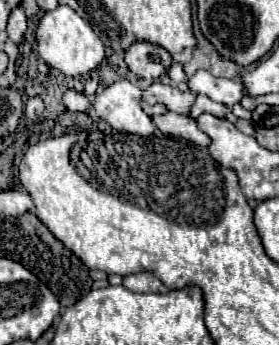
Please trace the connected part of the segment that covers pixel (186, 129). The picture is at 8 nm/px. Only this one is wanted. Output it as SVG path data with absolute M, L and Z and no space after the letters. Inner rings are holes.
M168 112L164 116L154 116L152 120L164 136L183 138L198 144L198 146L204 146L204 148L210 146L210 138L196 126L196 120L192 120L190 116Z

